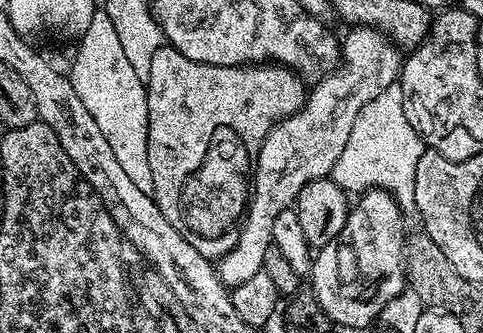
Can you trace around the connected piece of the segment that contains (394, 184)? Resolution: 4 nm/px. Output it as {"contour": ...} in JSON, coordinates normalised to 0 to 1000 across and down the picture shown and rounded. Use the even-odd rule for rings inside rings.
{"contour":[[[812,261],[778,285],[745,333],[720,426],[702,468],[685,541],[725,586],[745,586],[760,568],[797,568],[822,598],[832,640],[847,646],[863,625],[859,610],[859,508],[884,438],[843,369],[834,333],[834,273]]]}

